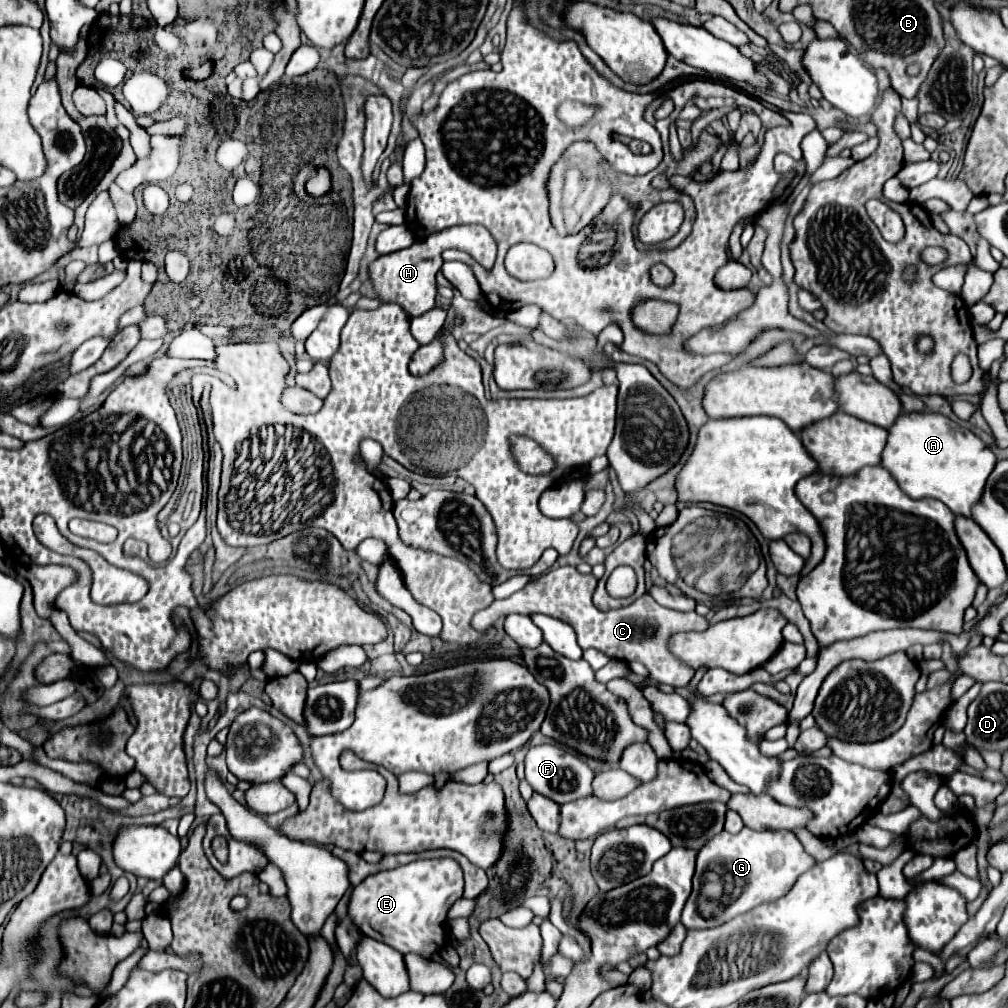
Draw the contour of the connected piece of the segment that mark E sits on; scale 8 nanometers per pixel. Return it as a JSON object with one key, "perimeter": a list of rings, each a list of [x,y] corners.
{"perimeter":[[[421,859],[363,879],[349,897],[347,913],[363,933],[395,947],[399,953],[431,957],[445,947],[447,913],[463,897],[463,885],[463,871],[455,859]]]}

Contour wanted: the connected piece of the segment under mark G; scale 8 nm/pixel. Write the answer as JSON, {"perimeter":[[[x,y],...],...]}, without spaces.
{"perimeter":[[[743,827],[737,835],[721,831],[697,853],[693,893],[685,903],[681,923],[687,929],[709,929],[731,921],[749,909],[783,897],[799,875],[815,865],[791,831],[753,831]]]}

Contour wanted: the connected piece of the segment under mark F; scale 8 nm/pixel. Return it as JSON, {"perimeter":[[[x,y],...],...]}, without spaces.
{"perimeter":[[[537,745],[537,747],[531,747],[527,751],[527,757],[525,757],[525,779],[529,781],[529,785],[553,799],[553,801],[575,801],[575,799],[581,799],[581,797],[589,797],[593,795],[593,777],[595,773],[591,771],[591,767],[585,763],[585,759],[581,755],[577,755],[575,751],[565,751],[561,747],[555,747],[555,745]]]}

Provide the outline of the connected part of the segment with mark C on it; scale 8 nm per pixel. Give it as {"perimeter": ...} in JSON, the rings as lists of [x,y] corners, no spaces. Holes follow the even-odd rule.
{"perimeter":[[[575,567],[551,569],[549,573],[529,581],[521,591],[517,591],[509,599],[493,601],[487,609],[479,611],[471,623],[473,623],[475,631],[485,631],[501,615],[545,613],[545,615],[551,615],[555,619],[567,621],[575,629],[577,643],[581,649],[593,647],[597,651],[605,653],[607,657],[619,659],[625,663],[639,661],[651,671],[651,677],[657,679],[659,683],[667,683],[671,687],[687,687],[687,683],[691,681],[695,671],[671,655],[669,637],[675,633],[683,633],[683,631],[705,631],[709,627],[709,621],[705,617],[697,615],[695,611],[679,613],[679,611],[661,607],[659,603],[655,603],[655,599],[651,599],[649,593],[639,597],[637,601],[633,601],[627,607],[613,609],[613,611],[599,611],[591,601],[595,587],[597,587],[595,575],[581,575]],[[647,625],[657,627],[657,631],[645,633]]]}

